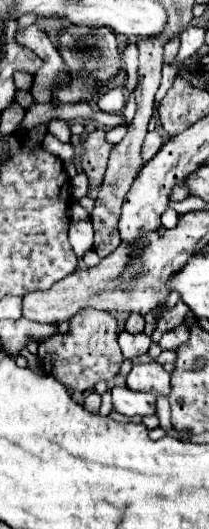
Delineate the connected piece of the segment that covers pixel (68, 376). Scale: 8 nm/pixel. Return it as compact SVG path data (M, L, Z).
M86 307L70 319L70 331L66 335L52 335L40 343L38 355L44 361L46 373L60 379L70 391L90 391L98 381L112 381L120 373L124 361L118 347L118 325L108 311Z

